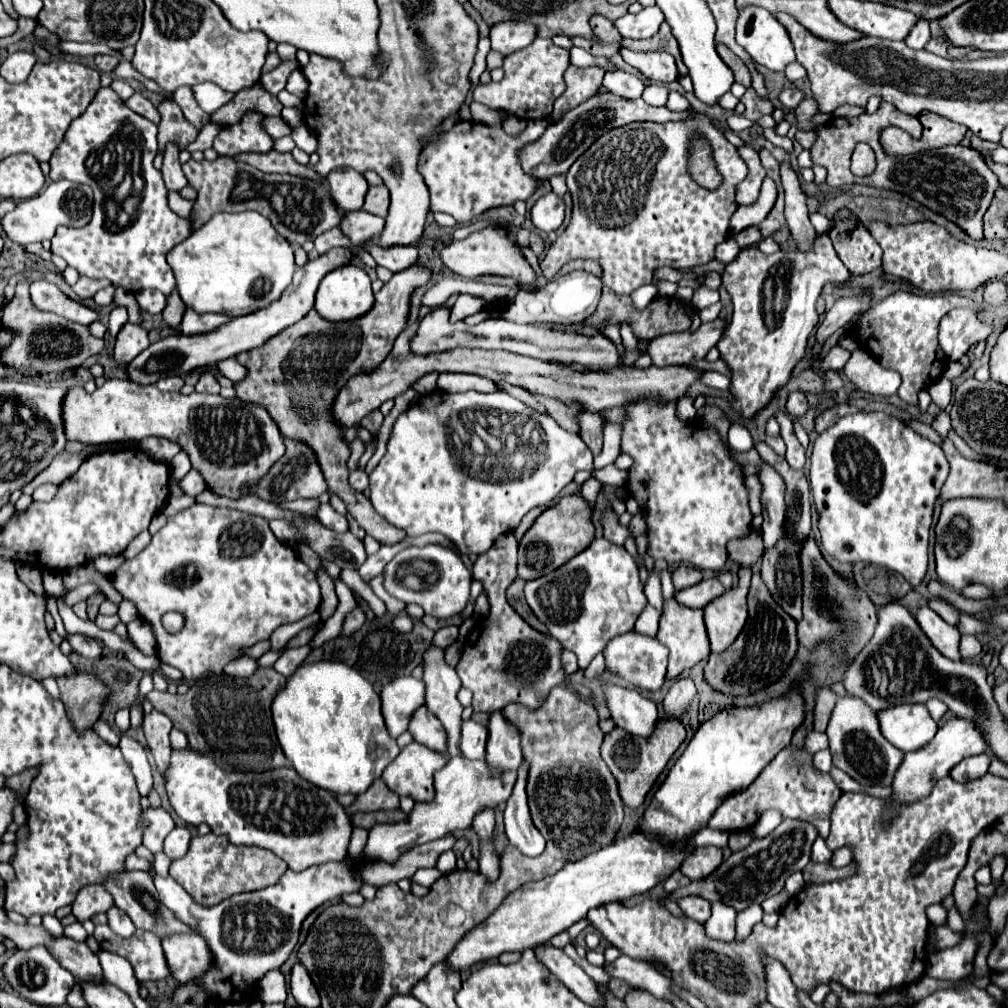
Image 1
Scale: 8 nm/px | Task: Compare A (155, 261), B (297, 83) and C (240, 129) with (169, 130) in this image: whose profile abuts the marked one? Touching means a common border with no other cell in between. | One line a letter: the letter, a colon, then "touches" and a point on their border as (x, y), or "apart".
A: touches (157, 137)
B: apart
C: apart

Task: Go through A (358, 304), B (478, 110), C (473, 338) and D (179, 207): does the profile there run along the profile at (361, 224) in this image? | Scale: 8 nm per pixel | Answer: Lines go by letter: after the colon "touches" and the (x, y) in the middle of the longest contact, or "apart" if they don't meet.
A: apart
B: apart
C: apart
D: apart

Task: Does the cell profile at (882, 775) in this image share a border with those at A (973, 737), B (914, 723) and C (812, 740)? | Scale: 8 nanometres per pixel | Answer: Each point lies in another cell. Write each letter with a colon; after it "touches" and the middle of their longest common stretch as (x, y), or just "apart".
A: touches (897, 769)
B: touches (886, 738)
C: touches (827, 740)

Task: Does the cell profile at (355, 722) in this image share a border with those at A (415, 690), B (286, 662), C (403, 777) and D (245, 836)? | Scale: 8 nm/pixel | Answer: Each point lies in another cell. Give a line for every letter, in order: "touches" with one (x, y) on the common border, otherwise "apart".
A: touches (384, 718)
B: touches (294, 671)
C: touches (390, 763)
D: touches (310, 781)

